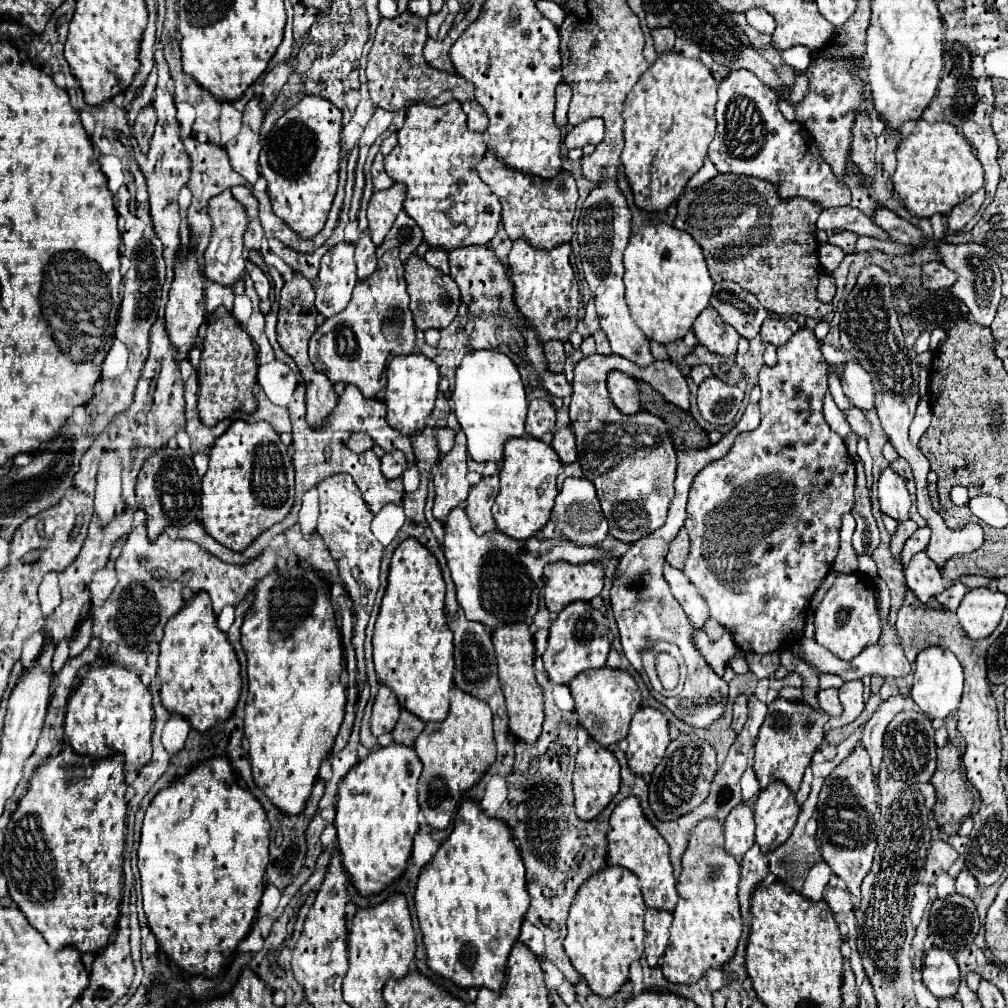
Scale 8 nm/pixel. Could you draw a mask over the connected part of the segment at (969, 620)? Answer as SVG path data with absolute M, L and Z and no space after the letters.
M989 587L971 589L961 601L957 609L957 617L965 633L971 639L979 641L989 637L997 629L1005 605L1007 605L1007 595L997 589L989 589Z

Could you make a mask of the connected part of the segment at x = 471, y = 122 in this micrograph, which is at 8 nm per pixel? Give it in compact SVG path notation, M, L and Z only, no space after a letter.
M471 101L471 109L467 111L467 125L471 131L479 131L479 133L487 129L487 115L483 107L479 107L475 101Z

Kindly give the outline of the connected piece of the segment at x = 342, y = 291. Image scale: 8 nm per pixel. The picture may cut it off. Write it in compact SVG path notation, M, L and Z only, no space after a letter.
M337 243L321 259L315 307L325 319L343 311L351 299L351 291L357 283L353 251L353 243Z

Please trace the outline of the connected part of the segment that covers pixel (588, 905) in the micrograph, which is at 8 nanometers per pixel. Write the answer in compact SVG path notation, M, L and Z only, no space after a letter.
M609 865L595 873L577 891L567 919L565 953L573 967L587 981L593 993L611 997L629 979L629 965L643 955L643 913L645 903L639 889L639 879L625 867Z

